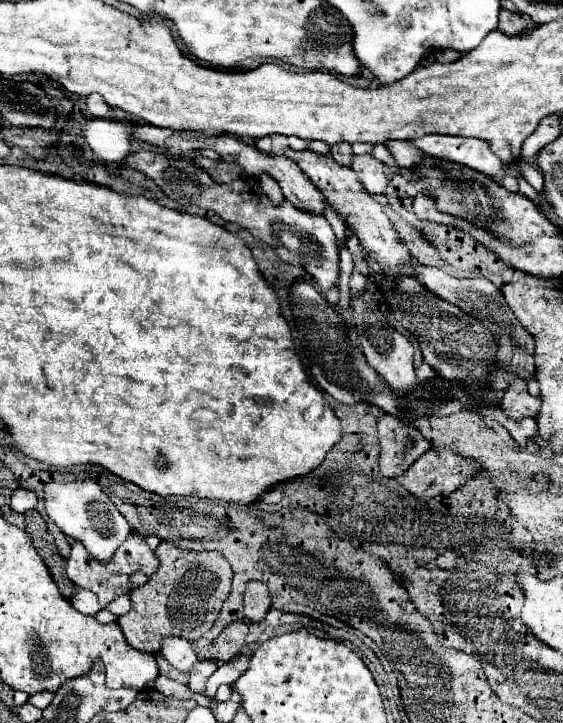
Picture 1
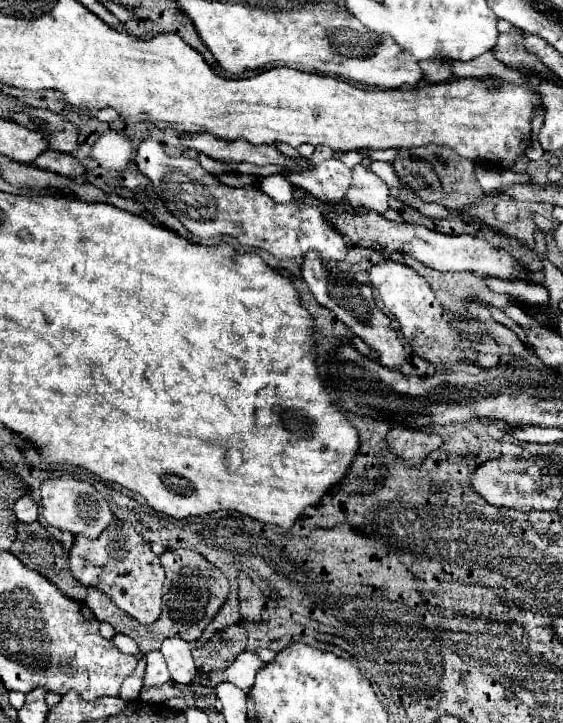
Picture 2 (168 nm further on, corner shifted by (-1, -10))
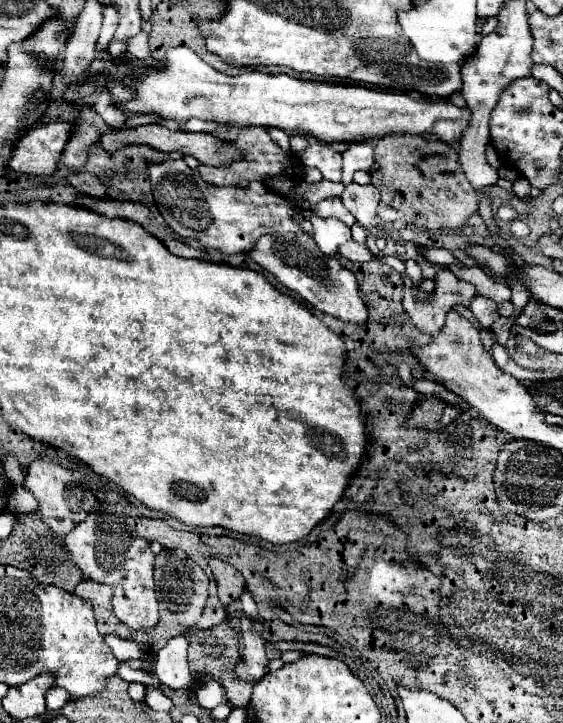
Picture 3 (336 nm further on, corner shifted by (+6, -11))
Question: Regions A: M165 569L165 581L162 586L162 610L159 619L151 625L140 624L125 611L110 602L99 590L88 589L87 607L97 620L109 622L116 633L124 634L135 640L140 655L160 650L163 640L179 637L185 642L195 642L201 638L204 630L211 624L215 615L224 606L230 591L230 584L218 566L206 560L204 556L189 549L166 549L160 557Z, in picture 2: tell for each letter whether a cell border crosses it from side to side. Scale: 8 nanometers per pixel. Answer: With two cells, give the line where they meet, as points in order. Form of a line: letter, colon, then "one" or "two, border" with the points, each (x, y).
A: one

